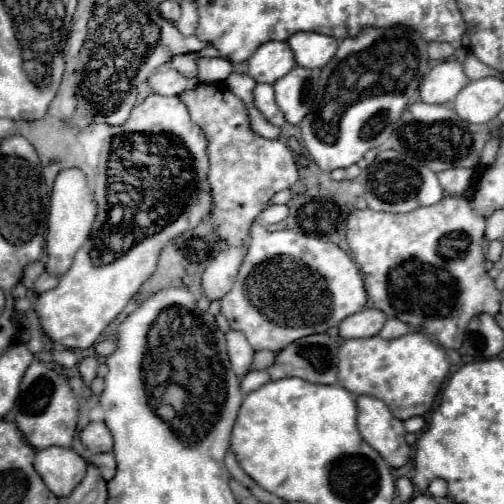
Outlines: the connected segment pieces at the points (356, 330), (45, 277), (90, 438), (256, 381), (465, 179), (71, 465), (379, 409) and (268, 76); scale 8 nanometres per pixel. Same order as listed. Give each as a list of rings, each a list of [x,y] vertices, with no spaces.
[[[364,308],[362,312],[356,312],[356,314],[348,316],[346,320],[342,320],[338,326],[338,332],[346,340],[348,338],[370,338],[382,330],[386,320],[388,320],[388,316],[382,310]]]
[[[42,272],[38,278],[36,278],[36,282],[34,282],[34,292],[36,294],[42,294],[42,292],[46,292],[46,290],[52,290],[52,288],[56,288],[58,286],[58,276],[52,276],[52,274],[48,274],[48,272]]]
[[[92,422],[92,424],[88,424],[88,426],[80,432],[80,440],[82,440],[82,444],[84,444],[92,454],[112,452],[112,448],[114,448],[114,438],[112,438],[108,426],[104,426],[104,422]]]
[[[252,370],[242,378],[242,392],[248,394],[252,390],[258,390],[260,386],[264,386],[266,382],[270,382],[270,374],[264,370]]]
[[[452,168],[438,174],[440,184],[444,186],[446,194],[460,196],[464,190],[472,186],[472,178],[476,178],[476,170],[472,168]]]
[[[50,446],[36,452],[34,466],[52,494],[68,498],[68,494],[72,494],[72,490],[82,482],[88,464],[70,448]]]
[[[358,396],[358,430],[392,468],[402,468],[408,462],[410,446],[404,440],[404,422],[394,418],[378,398]]]
[[[264,42],[248,58],[248,74],[256,82],[274,84],[296,66],[294,54],[286,42]]]

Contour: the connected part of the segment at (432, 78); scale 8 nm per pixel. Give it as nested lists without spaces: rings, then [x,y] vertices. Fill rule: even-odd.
[[[458,60],[438,62],[420,84],[420,98],[428,104],[444,104],[456,98],[456,94],[468,84],[464,66]]]

